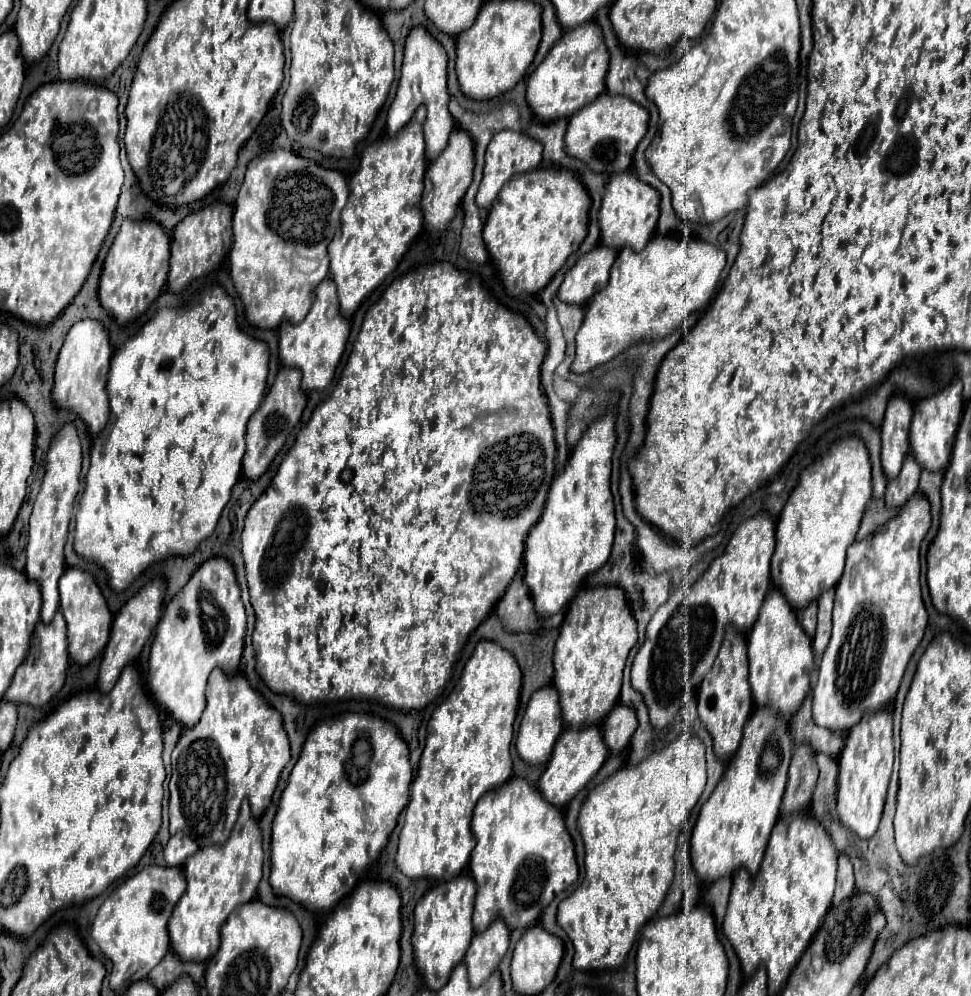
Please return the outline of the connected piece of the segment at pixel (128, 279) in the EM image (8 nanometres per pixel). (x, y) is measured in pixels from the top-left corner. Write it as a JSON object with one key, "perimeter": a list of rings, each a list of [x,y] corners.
{"perimeter":[[[125,220],[115,242],[111,244],[99,282],[99,302],[113,314],[119,326],[143,314],[153,300],[163,292],[169,272],[169,236],[153,220]]]}

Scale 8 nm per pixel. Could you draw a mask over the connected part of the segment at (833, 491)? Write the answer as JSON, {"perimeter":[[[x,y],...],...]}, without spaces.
{"perimeter":[[[851,436],[835,442],[829,454],[817,458],[807,470],[801,472],[799,484],[791,492],[779,522],[777,522],[777,546],[771,562],[771,580],[793,608],[805,608],[817,600],[825,590],[833,588],[845,568],[845,552],[855,542],[859,522],[863,518],[865,506],[871,498],[871,460],[863,440]]]}

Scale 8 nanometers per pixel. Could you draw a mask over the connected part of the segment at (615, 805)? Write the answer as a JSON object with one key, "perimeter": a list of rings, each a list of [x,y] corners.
{"perimeter":[[[681,734],[673,744],[663,748],[639,766],[625,766],[603,784],[595,786],[585,798],[577,824],[585,844],[585,880],[581,886],[561,900],[557,924],[573,942],[573,966],[577,970],[591,968],[623,968],[627,954],[637,938],[639,928],[657,912],[673,880],[675,848],[681,826],[687,822],[691,808],[697,804],[707,782],[705,746],[699,738]]]}

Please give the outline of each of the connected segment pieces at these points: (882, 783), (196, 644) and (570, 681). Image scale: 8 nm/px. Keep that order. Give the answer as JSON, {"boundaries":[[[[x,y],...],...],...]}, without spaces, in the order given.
{"boundaries":[[[[879,710],[865,714],[861,722],[851,728],[845,740],[845,748],[839,756],[837,778],[837,816],[859,838],[871,838],[879,826],[887,788],[893,770],[893,718],[891,712]]],[[[209,558],[203,562],[191,580],[165,604],[163,616],[157,622],[155,638],[151,644],[147,688],[155,704],[161,704],[181,726],[193,728],[199,724],[205,710],[205,686],[215,668],[227,674],[235,674],[241,664],[245,636],[245,606],[241,602],[241,588],[235,578],[235,570],[227,558]]],[[[617,586],[583,588],[571,602],[557,638],[553,686],[559,694],[561,716],[567,726],[583,728],[599,724],[617,704],[623,668],[629,650],[637,642],[637,624],[625,592]]]]}

